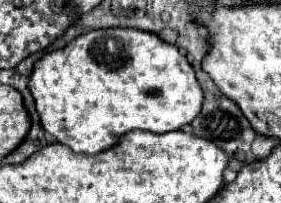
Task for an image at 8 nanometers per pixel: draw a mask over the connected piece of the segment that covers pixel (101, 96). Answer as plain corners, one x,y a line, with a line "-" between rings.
106,28
80,34
64,48
42,56
30,74
28,88
34,96
42,128
72,152
98,154
116,144
130,130
172,132
190,124
202,108
202,90
188,58
156,34
136,28

